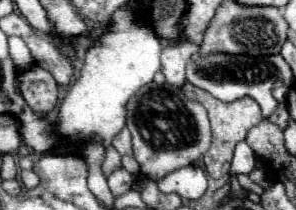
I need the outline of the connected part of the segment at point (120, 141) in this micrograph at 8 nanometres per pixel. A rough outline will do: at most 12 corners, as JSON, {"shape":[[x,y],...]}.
{"shape":[[129,129],[113,139],[121,155],[133,155],[131,133]]}

